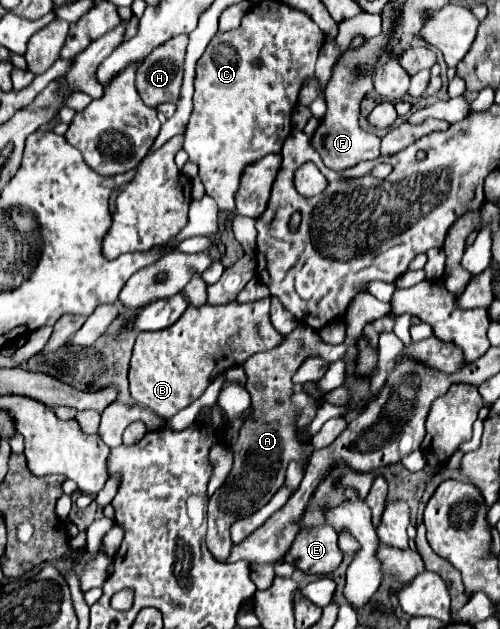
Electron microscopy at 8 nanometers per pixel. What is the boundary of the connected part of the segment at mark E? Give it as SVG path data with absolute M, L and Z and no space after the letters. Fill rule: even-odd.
M332 526L302 528L286 554L296 566L308 574L330 574L342 562L344 552L338 546L338 532Z

